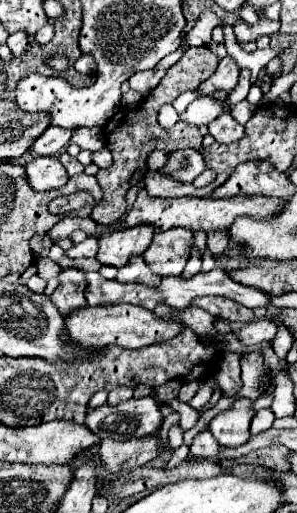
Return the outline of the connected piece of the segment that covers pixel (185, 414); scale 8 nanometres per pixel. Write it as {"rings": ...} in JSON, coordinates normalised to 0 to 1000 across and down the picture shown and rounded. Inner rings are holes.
{"rings":[[[586,776],[586,780],[559,784],[559,788],[606,811],[606,834],[613,834],[613,838],[640,838],[640,834],[660,830],[660,823],[667,823],[667,815],[673,815],[673,803],[667,803],[667,799],[640,795],[633,788],[606,784],[599,776]]]}

